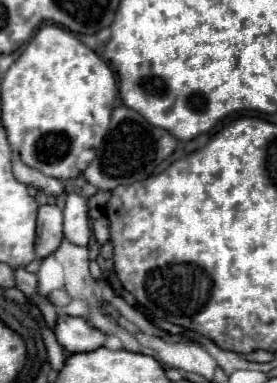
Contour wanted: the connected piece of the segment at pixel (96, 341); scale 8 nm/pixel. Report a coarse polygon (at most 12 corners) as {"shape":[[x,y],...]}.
{"shape":[[60,314],[54,326],[58,344],[68,352],[90,352],[104,334],[84,318]]}

